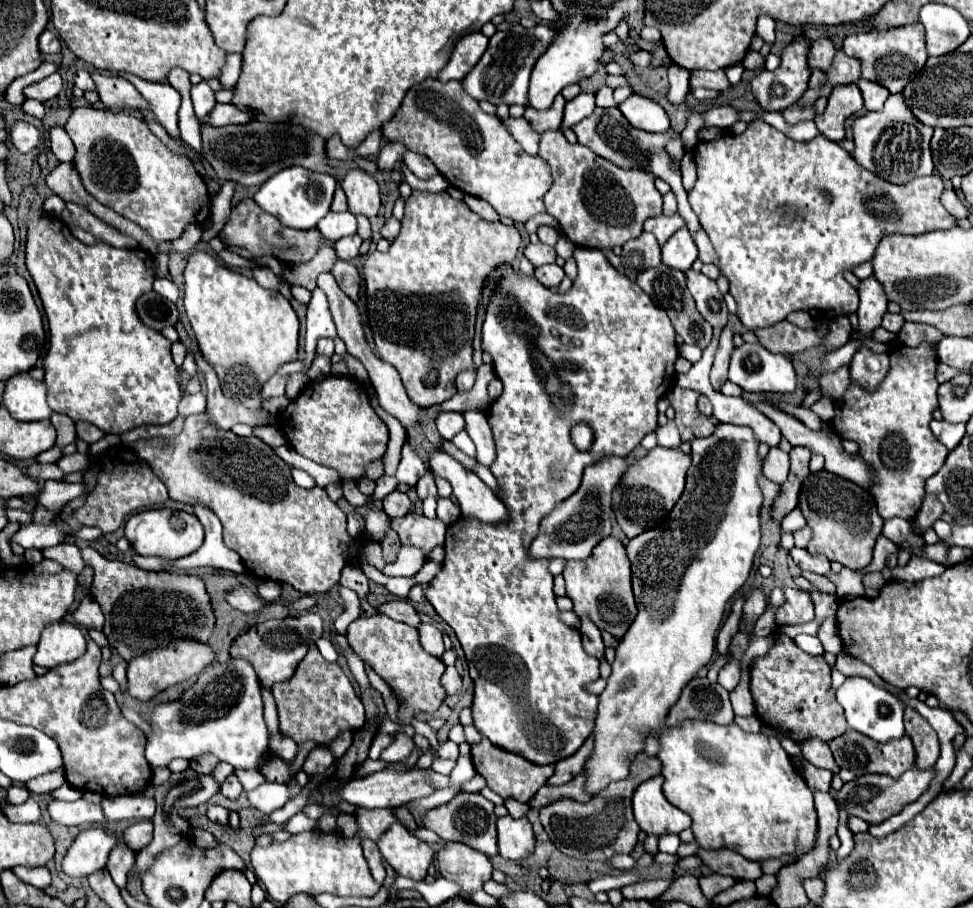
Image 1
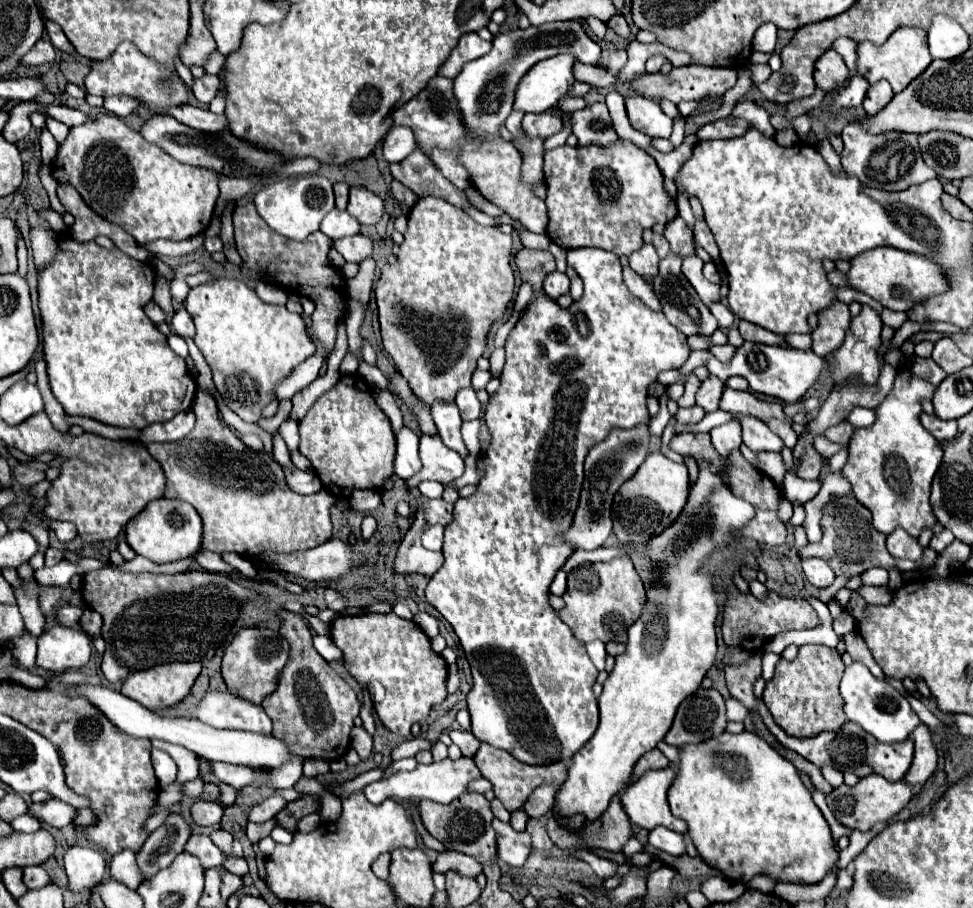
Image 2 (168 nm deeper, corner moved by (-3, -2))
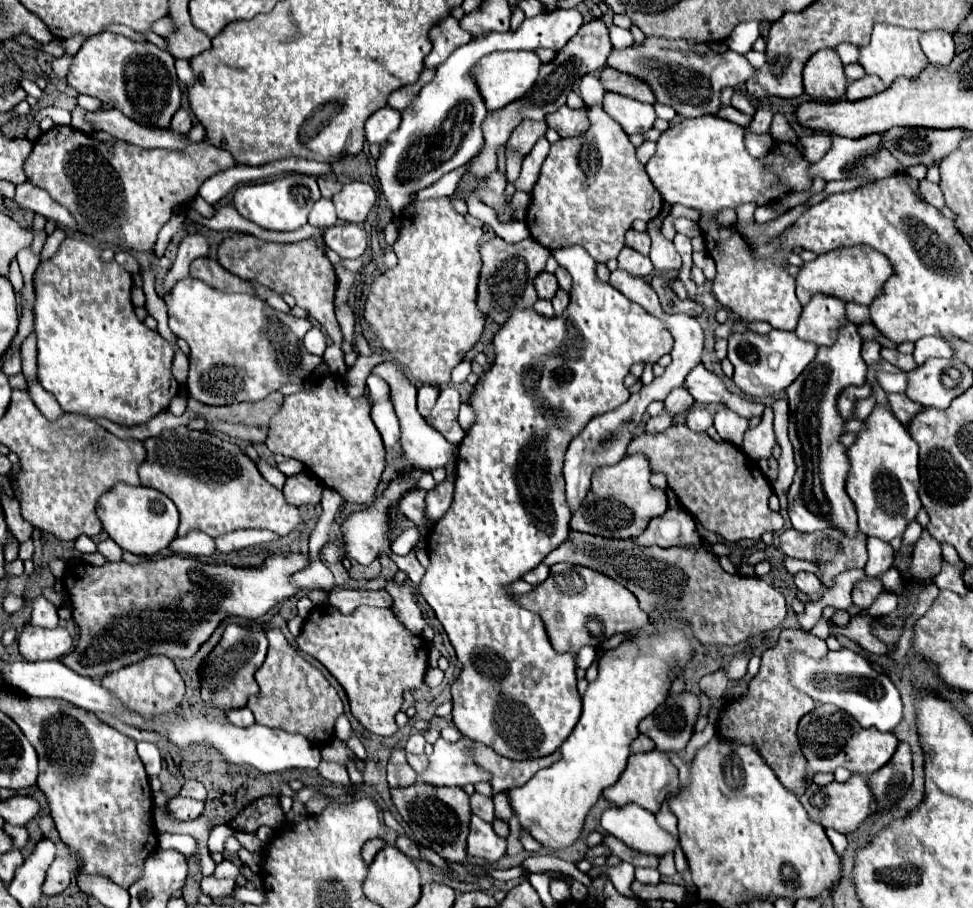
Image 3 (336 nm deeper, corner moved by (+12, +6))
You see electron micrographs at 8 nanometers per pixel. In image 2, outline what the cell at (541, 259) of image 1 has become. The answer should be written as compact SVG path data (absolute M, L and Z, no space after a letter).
M520 250L514 258L520 280L528 282L534 292L542 292L542 282L548 272L556 270L554 256L548 250Z

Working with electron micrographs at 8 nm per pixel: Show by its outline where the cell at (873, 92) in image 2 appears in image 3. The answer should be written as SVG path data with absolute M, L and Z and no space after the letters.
M869 74L869 76L863 76L861 80L847 86L847 100L855 102L861 98L869 98L873 94L879 94L883 90L885 90L885 84L875 74Z

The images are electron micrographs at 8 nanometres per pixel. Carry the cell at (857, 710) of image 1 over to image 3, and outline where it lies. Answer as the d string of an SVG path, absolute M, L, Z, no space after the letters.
M841 648L837 652L829 652L825 660L811 660L807 656L791 656L789 668L793 676L793 684L801 688L801 692L813 696L813 700L821 704L833 704L853 716L863 728L877 728L881 732L891 732L903 718L903 702L895 684L885 676L877 674L871 664L857 652Z

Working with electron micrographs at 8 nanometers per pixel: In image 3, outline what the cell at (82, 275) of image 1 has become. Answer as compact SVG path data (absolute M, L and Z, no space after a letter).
M67 236L59 250L55 252L55 256L51 256L49 260L41 262L37 272L35 272L35 334L37 334L37 374L39 374L39 384L51 392L55 396L55 400L59 402L63 412L71 412L71 414L85 414L89 418L107 418L115 424L121 426L133 426L133 424L141 424L145 420L151 420L153 416L157 416L159 412L169 408L169 402L173 396L179 394L179 384L171 374L171 360L173 360L173 348L159 336L159 332L149 330L137 316L131 304L131 290L133 290L133 276L119 266L115 260L111 262L103 262L101 260L101 246L87 242L79 236Z

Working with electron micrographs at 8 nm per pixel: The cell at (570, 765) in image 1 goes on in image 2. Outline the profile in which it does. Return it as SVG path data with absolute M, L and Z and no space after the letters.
M540 786L532 792L532 796L528 796L528 800L524 802L522 810L530 816L530 818L540 818L546 816L552 810L552 800L556 796L558 788L556 786Z

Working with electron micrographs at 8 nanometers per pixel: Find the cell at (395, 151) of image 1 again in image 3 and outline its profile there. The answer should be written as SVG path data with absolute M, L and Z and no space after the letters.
M389 106L377 110L373 116L369 116L365 130L367 130L367 142L383 146L387 138L399 128L401 114Z

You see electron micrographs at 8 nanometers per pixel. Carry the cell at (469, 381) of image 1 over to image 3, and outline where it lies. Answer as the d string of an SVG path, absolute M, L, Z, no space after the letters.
M445 386L445 388L441 388L437 404L433 406L433 412L427 418L427 422L437 432L441 432L451 444L461 444L461 440L465 436L465 430L457 422L459 406L461 406L459 392L453 386Z

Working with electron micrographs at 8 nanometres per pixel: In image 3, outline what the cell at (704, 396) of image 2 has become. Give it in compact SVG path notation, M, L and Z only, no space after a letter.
M685 386L675 388L667 398L665 398L665 410L669 410L669 414L673 416L683 416L687 410L691 410L695 404L693 396L689 394L689 390Z

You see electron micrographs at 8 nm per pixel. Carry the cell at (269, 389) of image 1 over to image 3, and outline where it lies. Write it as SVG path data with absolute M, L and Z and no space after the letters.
M317 326L311 328L311 330L305 334L305 338L303 338L303 344L305 344L307 352L317 354L317 356L323 356L323 352L325 352L325 348L327 348L325 342L327 342L327 340L325 340L325 334L323 334Z

